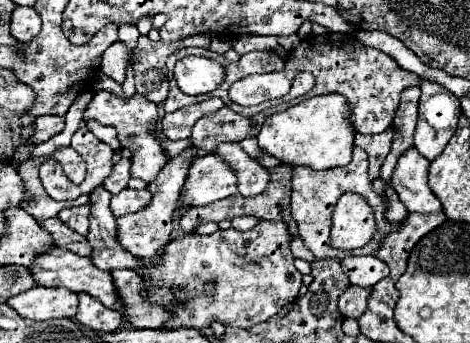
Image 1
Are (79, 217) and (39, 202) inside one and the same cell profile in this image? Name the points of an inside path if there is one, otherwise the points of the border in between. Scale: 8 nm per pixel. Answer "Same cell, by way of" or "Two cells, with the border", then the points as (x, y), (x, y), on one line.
Two cells, with the border (58, 217), (59, 212), (64, 207), (72, 208), (75, 206), (82, 206), (83, 204), (89, 202)

